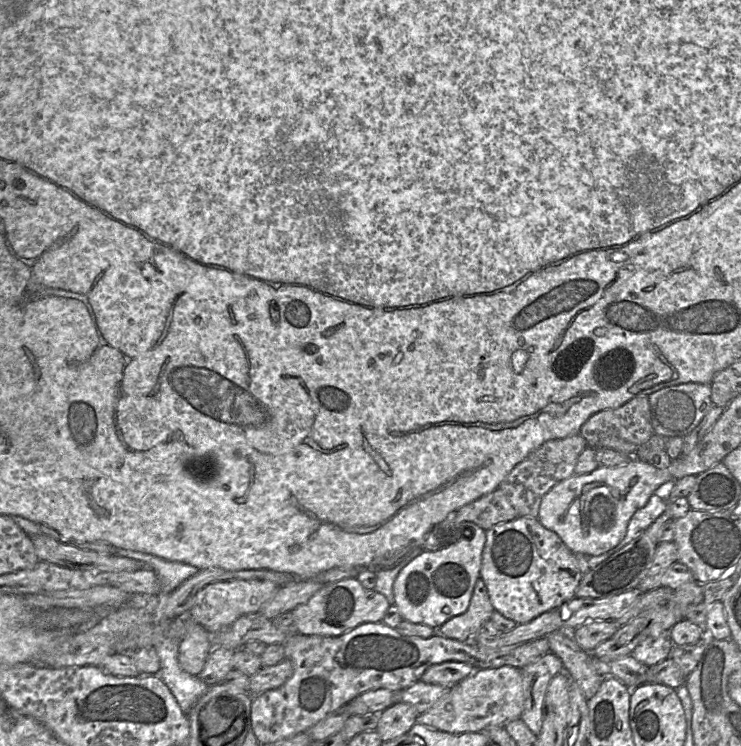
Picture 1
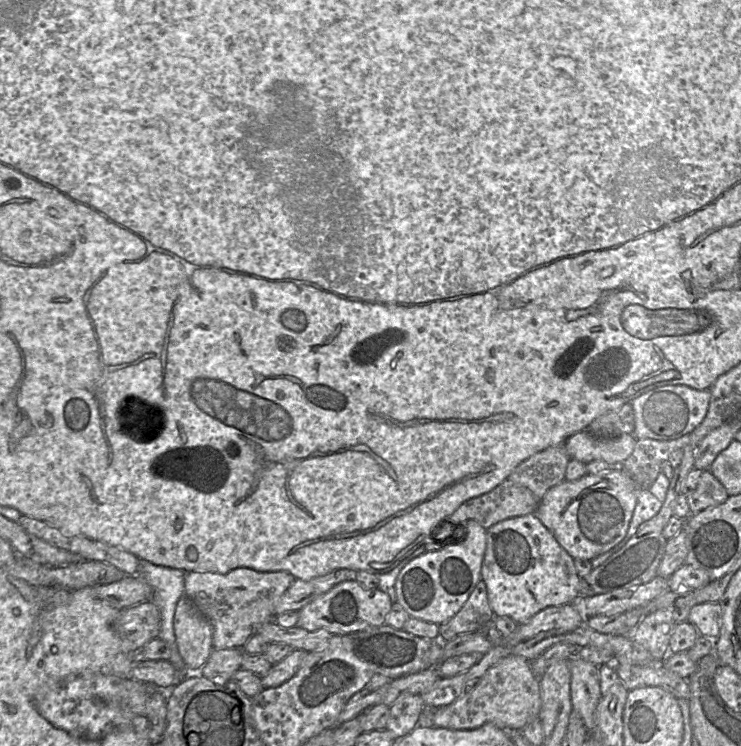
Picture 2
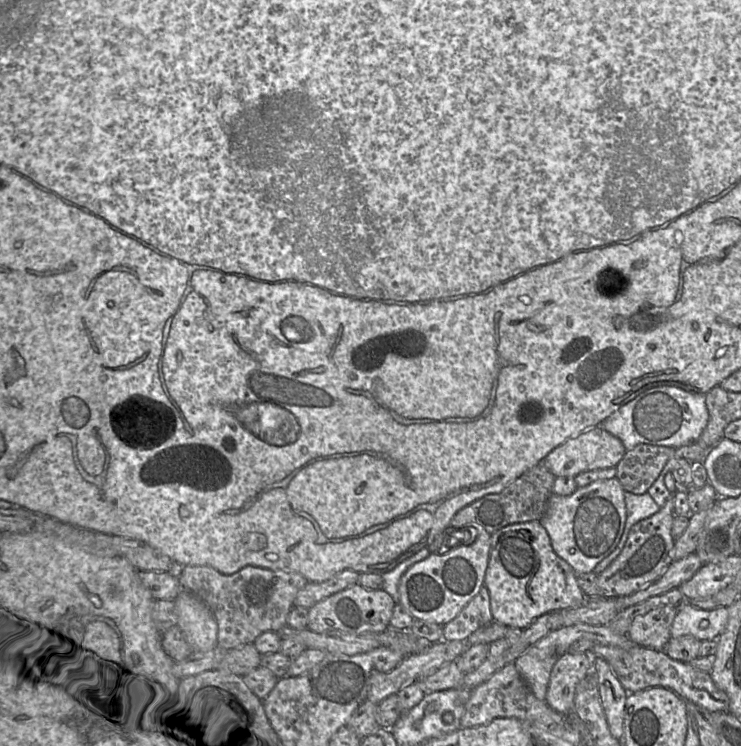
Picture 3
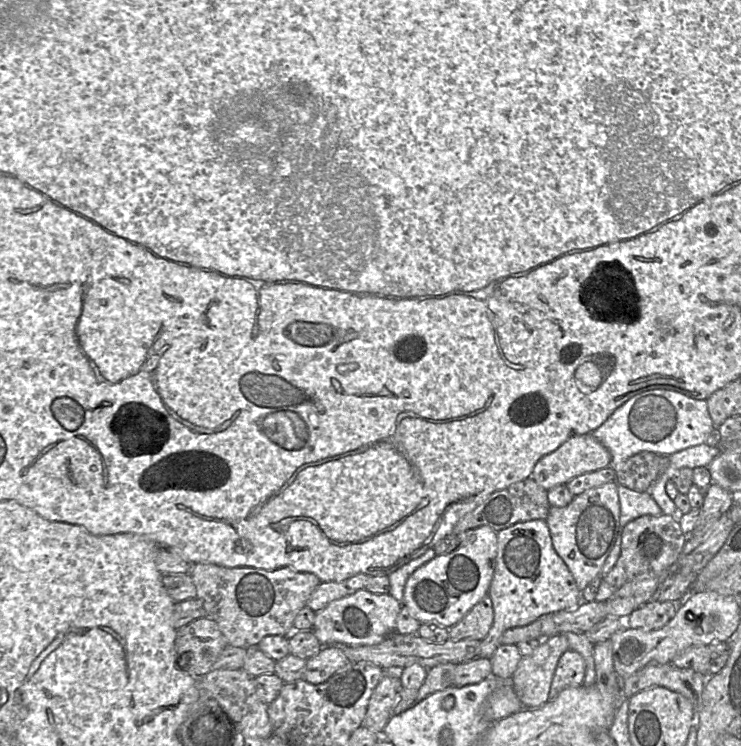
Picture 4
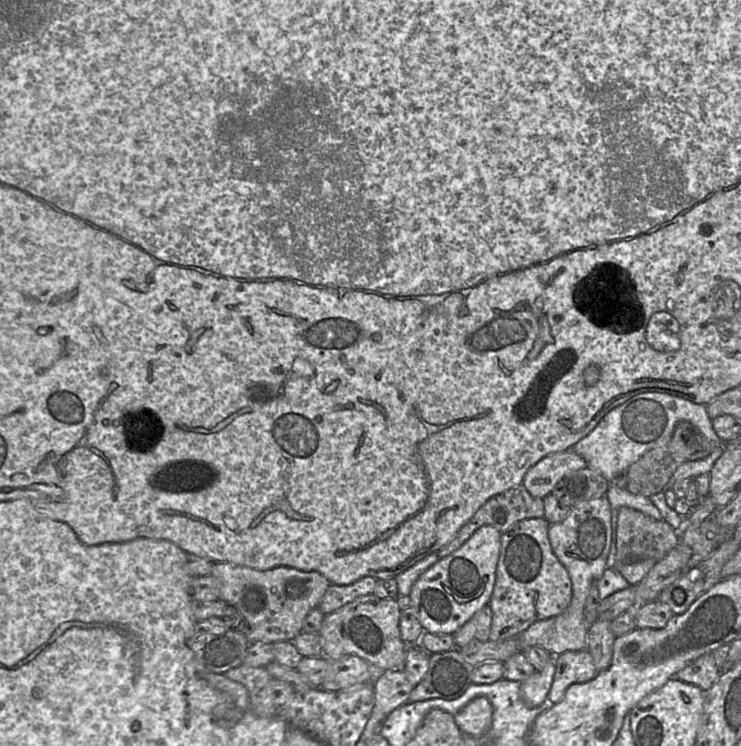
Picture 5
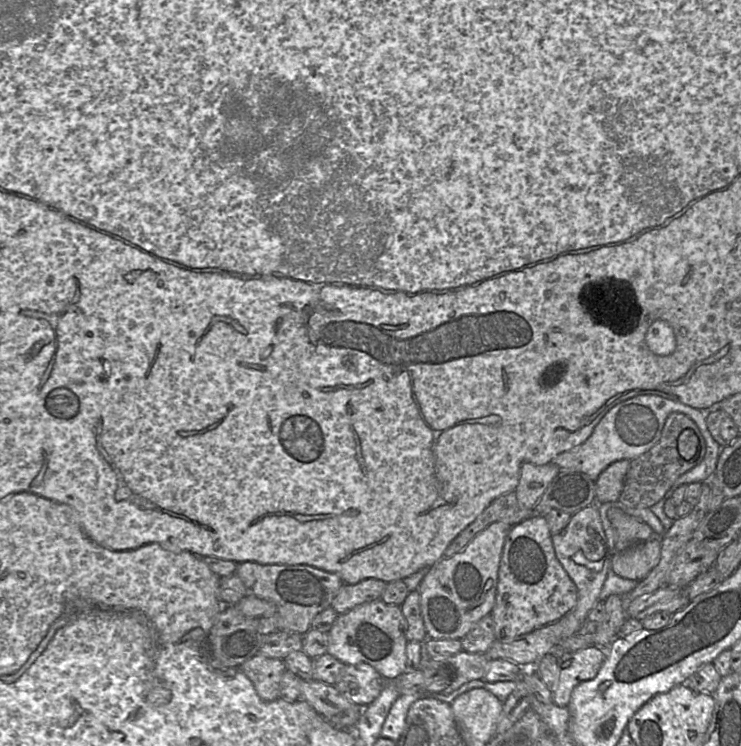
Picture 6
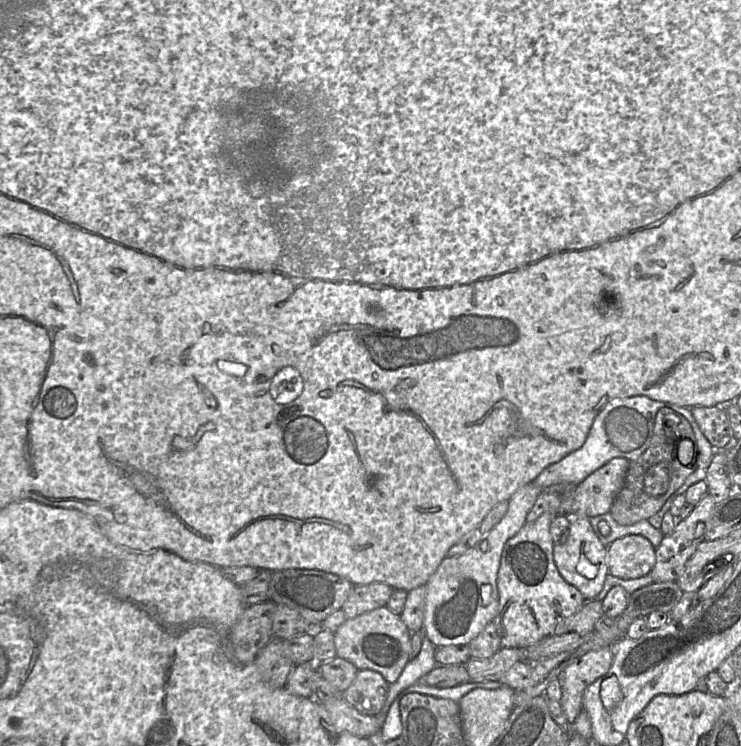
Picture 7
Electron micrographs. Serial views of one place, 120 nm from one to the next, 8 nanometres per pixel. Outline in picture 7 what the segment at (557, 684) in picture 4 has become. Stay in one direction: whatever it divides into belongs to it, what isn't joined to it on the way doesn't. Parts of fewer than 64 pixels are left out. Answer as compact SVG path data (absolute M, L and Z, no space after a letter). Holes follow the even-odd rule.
M613 646L591 650L578 657L558 676L562 697L560 705L572 725L583 710L583 695L586 688L607 674L614 660Z

